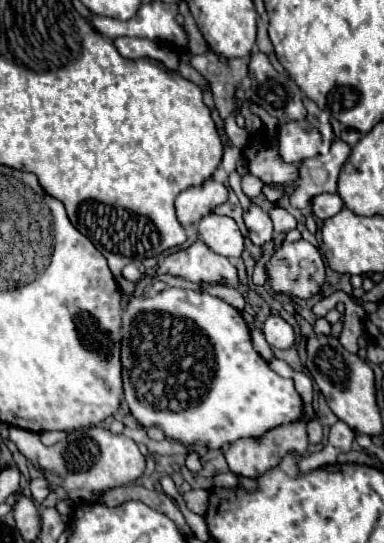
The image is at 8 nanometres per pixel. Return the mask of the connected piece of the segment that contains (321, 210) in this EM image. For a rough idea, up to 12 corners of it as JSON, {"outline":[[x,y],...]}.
{"outline":[[320,194],[312,212],[320,220],[336,216],[344,208],[338,194]]}

